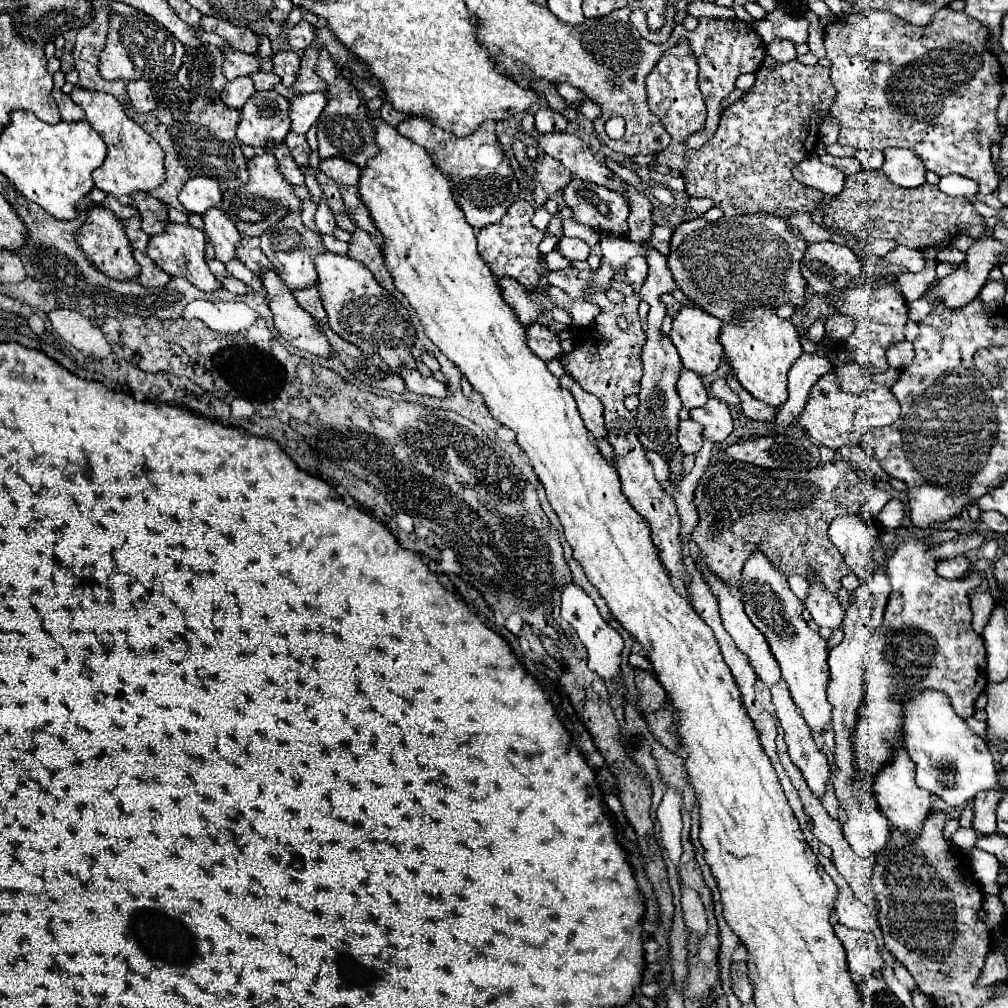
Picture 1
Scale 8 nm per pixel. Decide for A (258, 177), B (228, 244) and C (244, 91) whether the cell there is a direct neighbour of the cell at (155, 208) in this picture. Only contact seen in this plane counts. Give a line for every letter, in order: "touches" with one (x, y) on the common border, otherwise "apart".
A: apart
B: apart
C: apart

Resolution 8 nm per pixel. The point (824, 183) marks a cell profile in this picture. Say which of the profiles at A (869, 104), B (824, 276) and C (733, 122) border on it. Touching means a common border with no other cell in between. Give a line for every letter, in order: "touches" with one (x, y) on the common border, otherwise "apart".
A: apart
B: apart
C: touches (803, 183)

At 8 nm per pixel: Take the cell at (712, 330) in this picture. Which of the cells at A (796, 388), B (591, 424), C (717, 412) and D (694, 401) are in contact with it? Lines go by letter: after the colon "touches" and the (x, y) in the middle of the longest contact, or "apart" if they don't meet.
A: apart
B: apart
C: apart
D: touches (692, 371)

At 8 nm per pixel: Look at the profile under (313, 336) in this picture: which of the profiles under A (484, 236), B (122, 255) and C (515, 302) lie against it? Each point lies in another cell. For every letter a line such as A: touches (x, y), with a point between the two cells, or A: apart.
A: apart
B: apart
C: apart

